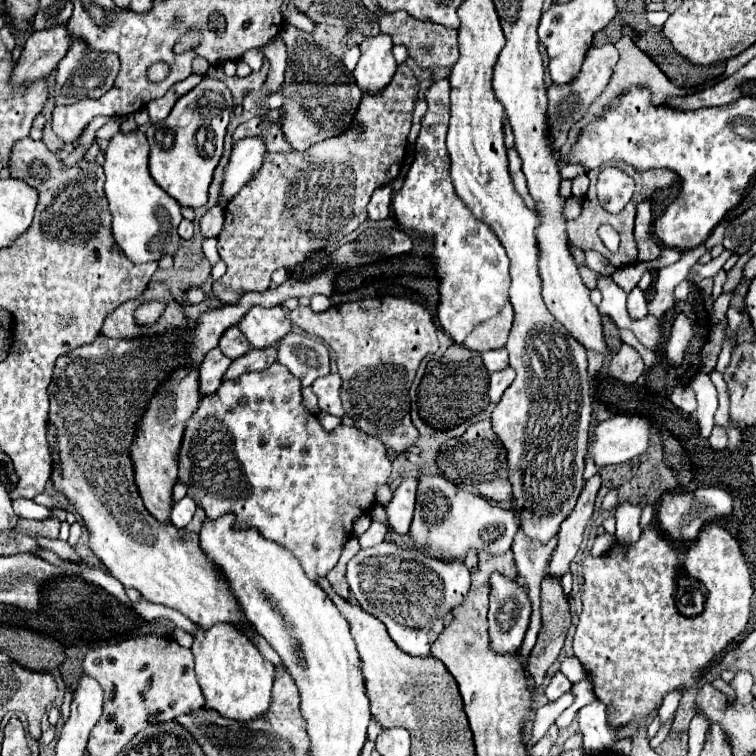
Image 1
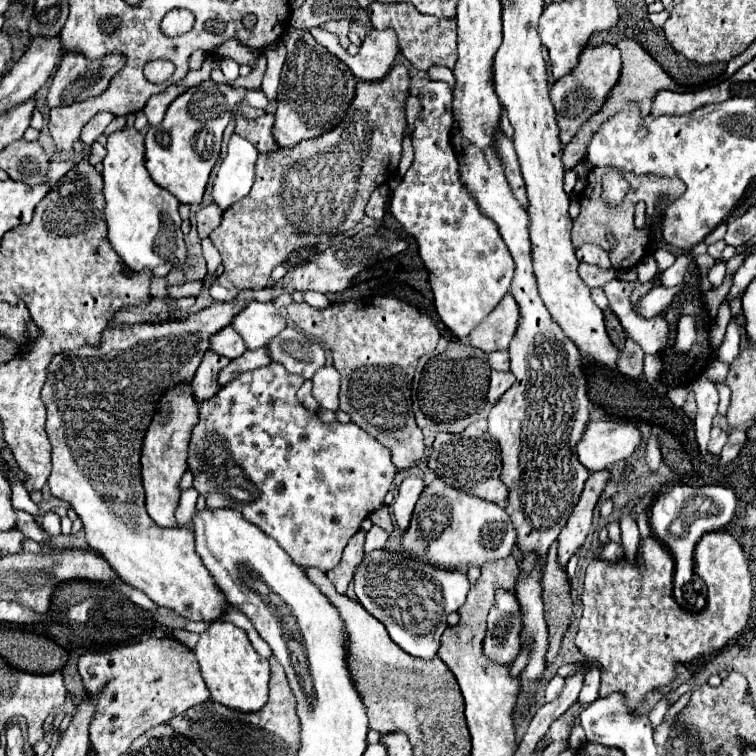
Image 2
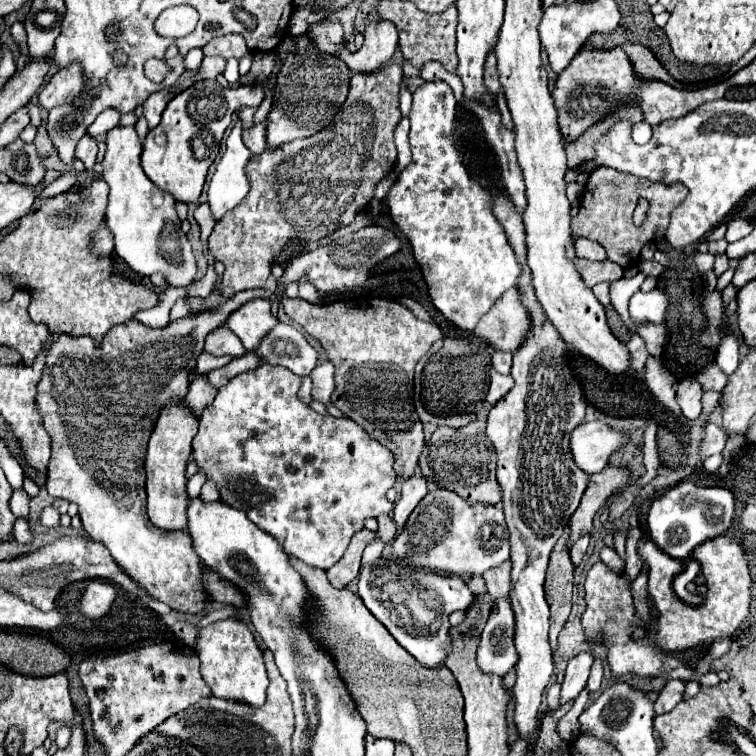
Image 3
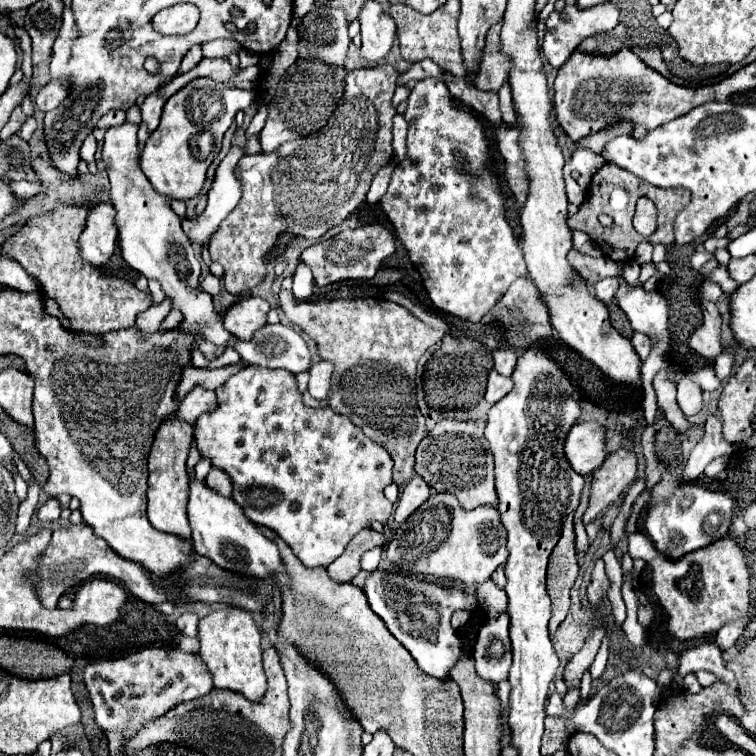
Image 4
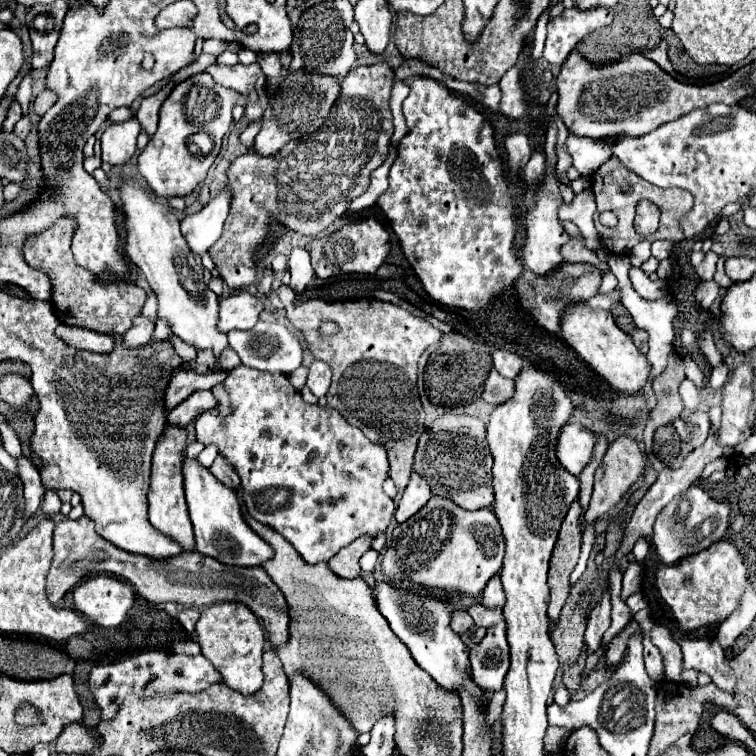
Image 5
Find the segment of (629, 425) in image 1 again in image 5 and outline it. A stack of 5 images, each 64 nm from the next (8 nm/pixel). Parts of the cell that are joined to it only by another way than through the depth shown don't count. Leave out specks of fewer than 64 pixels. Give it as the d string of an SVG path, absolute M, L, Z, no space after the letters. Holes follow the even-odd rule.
M566 424L558 440L558 456L564 468L572 474L580 474L592 460L596 446L596 434L582 424Z

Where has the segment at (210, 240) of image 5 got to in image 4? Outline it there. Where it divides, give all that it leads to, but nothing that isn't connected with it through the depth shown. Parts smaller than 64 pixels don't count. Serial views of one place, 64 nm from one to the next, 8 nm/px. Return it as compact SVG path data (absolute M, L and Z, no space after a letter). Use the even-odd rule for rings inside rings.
M232 140L228 154L216 168L216 178L208 190L208 206L202 216L198 216L194 222L182 220L182 228L190 240L196 240L200 246L206 244L220 226L220 222L234 210L234 206L242 198L242 184L236 176L236 166L240 158L244 156L244 148Z

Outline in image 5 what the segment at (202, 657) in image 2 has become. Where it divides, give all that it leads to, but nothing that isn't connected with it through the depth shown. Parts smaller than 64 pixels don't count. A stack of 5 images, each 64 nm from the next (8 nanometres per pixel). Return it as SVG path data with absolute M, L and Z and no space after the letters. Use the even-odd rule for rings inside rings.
M236 602L208 606L196 624L196 636L198 644L202 646L202 656L206 656L220 672L222 684L242 692L244 696L252 696L262 688L262 648L266 638L258 624L258 618L250 612L250 608Z

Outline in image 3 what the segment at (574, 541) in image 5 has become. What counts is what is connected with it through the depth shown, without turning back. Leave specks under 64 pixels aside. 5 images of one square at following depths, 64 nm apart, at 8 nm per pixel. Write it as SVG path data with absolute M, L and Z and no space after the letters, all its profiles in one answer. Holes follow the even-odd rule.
M568 528L564 536L554 544L550 554L550 566L546 572L546 600L550 604L550 644L556 650L556 638L564 628L570 606L572 606L572 586L574 586L574 566L570 562L570 554L564 548L564 540L568 538Z

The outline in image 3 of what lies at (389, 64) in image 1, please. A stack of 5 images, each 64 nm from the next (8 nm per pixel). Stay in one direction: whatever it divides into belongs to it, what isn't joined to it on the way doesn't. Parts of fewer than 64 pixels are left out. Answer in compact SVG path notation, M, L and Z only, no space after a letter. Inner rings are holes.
M378 20L366 26L364 46L352 56L340 56L346 66L358 74L378 72L394 54L398 44L398 32L394 24L380 24Z

